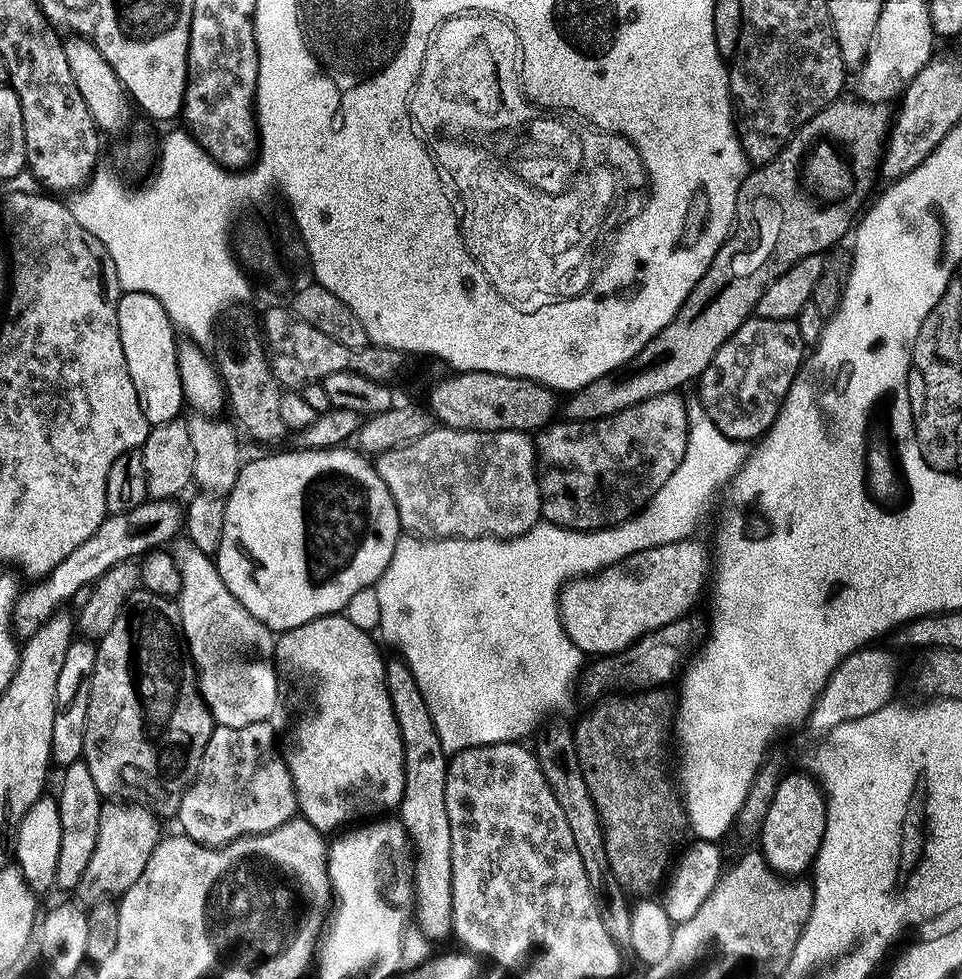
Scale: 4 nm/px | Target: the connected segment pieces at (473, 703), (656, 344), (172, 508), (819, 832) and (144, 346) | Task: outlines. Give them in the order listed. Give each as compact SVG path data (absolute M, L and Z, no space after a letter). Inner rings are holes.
M698 402L691 403L688 407L688 436L687 436L687 446L686 446L686 454L683 455L683 460L678 464L678 469L674 470L674 474L670 476L666 485L662 486L660 490L656 494L654 494L654 498L650 500L644 509L639 510L635 515L631 516L628 520L623 520L621 523L611 525L607 528L598 528L595 532L579 532L578 530L574 530L573 528L559 528L556 524L550 524L547 522L541 522L535 524L533 528L531 528L526 534L522 534L521 536L511 536L509 540L502 540L494 536L479 536L478 538L474 538L473 540L438 540L435 538L421 538L418 536L413 536L411 534L401 535L400 541L396 543L396 549L394 550L394 554L390 558L390 562L386 566L386 570L380 576L379 580L376 581L374 587L376 593L378 594L378 602L381 603L382 609L382 618L380 619L380 626L378 629L379 635L384 635L384 640L388 644L393 644L394 647L397 648L399 655L403 660L408 663L410 666L410 670L414 674L414 678L418 682L418 686L422 690L422 698L426 698L426 706L430 710L430 718L434 722L434 730L438 730L438 738L442 742L442 750L449 754L455 754L461 752L462 750L466 750L467 748L477 748L478 746L482 746L483 744L506 744L509 742L520 742L525 738L523 736L531 737L533 733L537 731L549 719L551 714L560 714L564 711L563 708L567 706L568 703L572 700L572 687L577 687L578 681L582 676L582 669L586 664L586 656L585 653L582 653L578 650L578 646L574 646L574 642L570 642L570 638L566 634L566 630L562 626L562 622L560 621L560 590L564 587L565 584L568 583L569 580L576 579L577 576L586 576L589 574L595 574L600 571L601 568L609 568L611 564L616 564L620 560L625 560L627 556L633 556L635 552L641 552L642 550L657 548L660 545L666 544L674 544L679 540L689 539L695 532L694 530L698 529L702 522L705 520L708 512L711 510L719 492L725 489L729 483L731 483L733 477L736 476L737 470L741 468L744 462L747 459L748 453L750 451L749 445L745 441L738 441L734 439L730 439L726 437L720 430L718 430L717 426L714 425L708 415L705 414L705 410Z
M837 98L832 104L826 105L821 112L814 114L809 121L793 133L785 147L781 149L773 160L760 167L753 167L751 171L749 171L742 182L742 186L738 190L738 200L735 202L735 221L730 237L725 240L722 247L715 252L715 256L711 260L706 274L702 274L700 281L692 288L692 293L684 299L676 317L673 318L658 335L654 338L650 338L650 342L643 347L639 354L636 355L628 365L625 365L625 368L617 369L610 375L603 375L602 378L598 378L594 383L588 384L584 388L580 388L579 391L571 393L567 397L568 402L565 406L563 403L562 406L563 415L567 419L578 420L580 423L601 420L602 417L613 416L614 413L626 410L646 398L654 398L658 394L666 394L667 392L675 392L683 389L683 384L688 384L691 380L692 383L699 381L700 375L706 370L706 366L710 366L710 362L714 358L716 351L722 346L722 342L726 342L730 338L730 334L734 334L734 330L738 330L738 326L742 326L744 321L753 315L758 298L762 296L763 290L770 282L784 274L794 262L800 261L802 257L808 257L814 253L825 253L832 247L839 245L841 243L839 240L842 239L847 232L849 235L850 225L853 223L852 215L855 214L864 199L866 199L865 201L869 199L868 191L872 188L872 179L877 179L878 176L878 169L884 154L890 127L890 110L888 114L889 105L887 103L871 104L864 103L864 101L859 98L851 98L852 100L844 99L845 98Z
M147 499L126 512L111 513L99 524L99 530L78 549L68 554L50 575L21 591L15 602L11 624L19 639L33 636L37 630L55 615L64 602L74 597L84 586L89 587L110 571L114 565L133 561L151 550L163 547L177 533L183 531L187 516L185 505L177 499ZM138 556L138 557L136 557Z
M801 772L781 775L778 790L774 790L770 810L766 810L766 822L762 822L758 837L758 850L766 858L768 865L789 878L799 877L815 865L828 821L824 789L811 775Z
M125 291L118 302L118 330L122 334L122 354L126 354L126 370L130 370L130 382L134 382L134 390L138 390L138 402L142 406L142 414L146 414L149 425L165 424L166 422L177 419L183 413L180 411L186 408L186 401L184 391L182 390L182 378L178 374L178 354L176 353L178 332L172 320L168 317L168 312L164 309L164 303L158 297L151 296L145 292Z

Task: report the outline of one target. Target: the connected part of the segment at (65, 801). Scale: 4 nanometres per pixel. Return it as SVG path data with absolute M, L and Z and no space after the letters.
M83 759L67 765L63 769L64 777L60 780L58 803L62 822L62 846L58 850L58 870L55 887L74 890L80 885L82 874L86 874L86 865L94 858L94 846L98 846L98 818L102 797L94 778Z

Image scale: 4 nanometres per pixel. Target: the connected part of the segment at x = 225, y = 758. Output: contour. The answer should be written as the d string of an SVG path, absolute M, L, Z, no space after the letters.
M254 722L250 726L216 726L210 734L210 742L206 742L202 762L198 766L198 774L192 779L192 785L185 788L178 797L178 807L174 813L175 819L180 819L179 831L199 844L206 844L210 848L219 848L225 844L231 844L233 840L239 840L242 836L254 836L259 832L269 832L297 815L296 787L292 781L292 775L288 769L288 761L284 758L281 745L276 745L276 732L273 725L268 722Z

